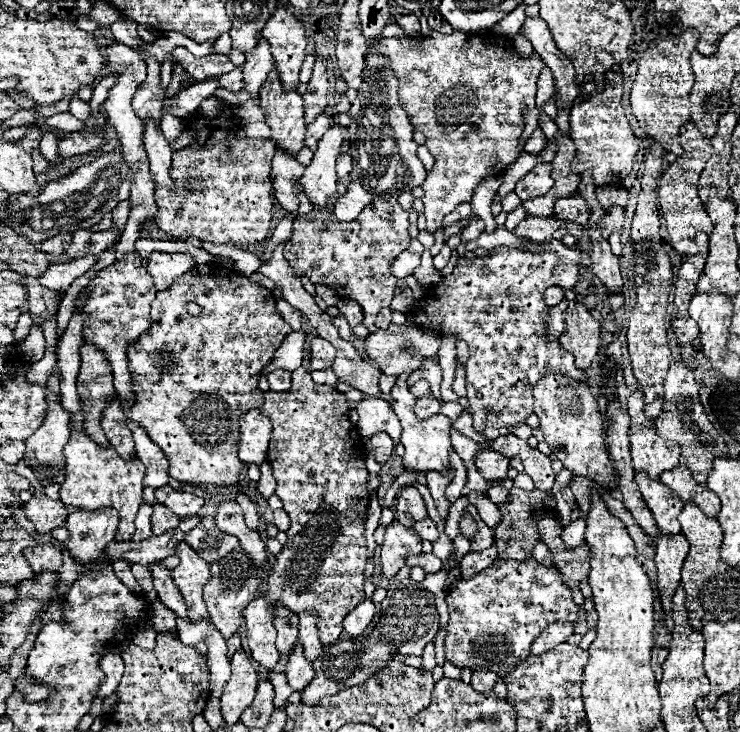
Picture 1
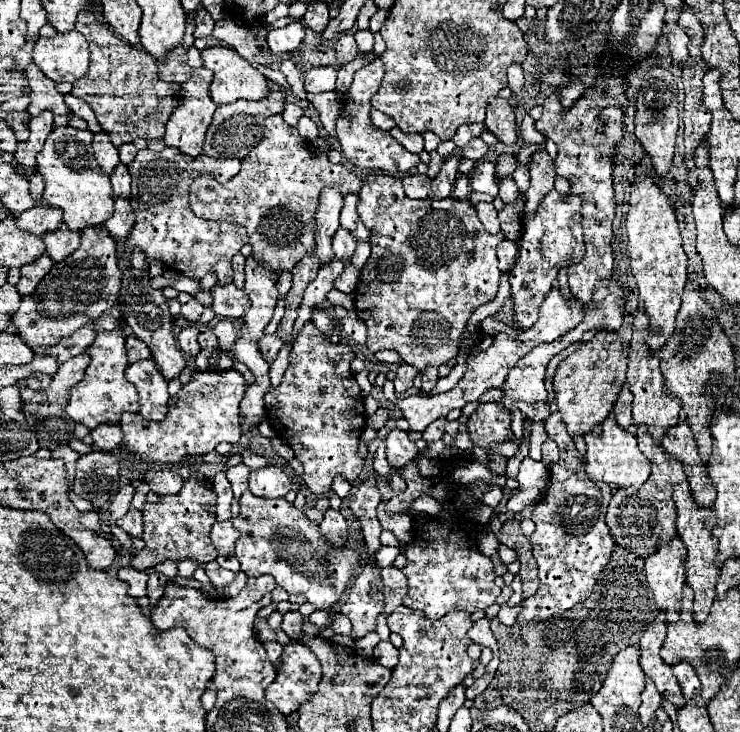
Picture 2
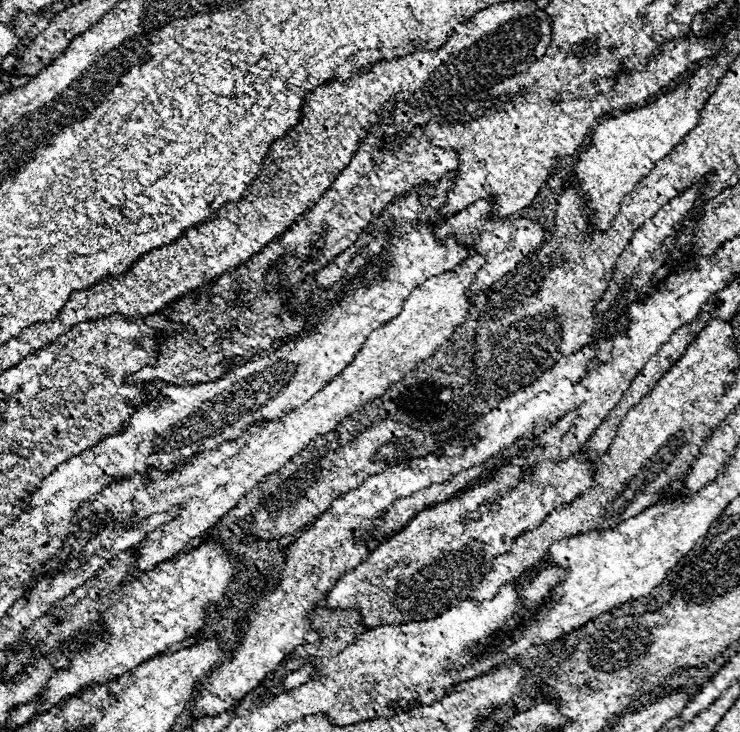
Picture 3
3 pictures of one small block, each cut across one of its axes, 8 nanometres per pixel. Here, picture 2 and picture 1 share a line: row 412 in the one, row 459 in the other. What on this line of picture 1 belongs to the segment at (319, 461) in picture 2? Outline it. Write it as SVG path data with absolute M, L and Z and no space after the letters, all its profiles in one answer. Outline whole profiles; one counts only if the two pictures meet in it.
M296 368L292 372L292 388L286 392L266 392L262 412L272 422L272 438L268 448L268 462L272 466L274 478L278 482L276 496L282 500L284 510L290 518L288 542L282 552L276 556L268 576L268 592L264 596L252 600L244 608L244 620L248 630L248 646L252 658L264 666L274 668L278 664L280 654L276 650L276 630L274 630L274 612L270 606L274 602L282 604L290 612L302 610L318 610L318 630L320 642L324 646L334 644L342 634L342 620L358 602L364 598L364 568L366 568L366 520L368 520L368 498L366 490L368 470L366 470L366 452L364 442L356 430L356 426L348 418L348 404L342 392L334 390L326 384L316 384L308 370Z

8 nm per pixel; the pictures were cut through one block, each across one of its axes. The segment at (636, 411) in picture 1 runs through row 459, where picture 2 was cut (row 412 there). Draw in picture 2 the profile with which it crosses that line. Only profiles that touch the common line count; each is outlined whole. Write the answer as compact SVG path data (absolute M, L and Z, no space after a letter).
M640 310L634 316L634 334L630 340L630 356L628 356L628 372L626 372L626 382L630 386L630 392L634 394L634 402L632 402L632 420L634 426L638 428L640 424L644 424L648 428L648 432L652 434L654 442L660 444L666 430L676 426L678 422L678 414L680 414L680 400L670 394L664 386L664 378L660 374L660 358L658 354L650 354L648 346L646 346L646 338L650 334L648 328L648 316Z

